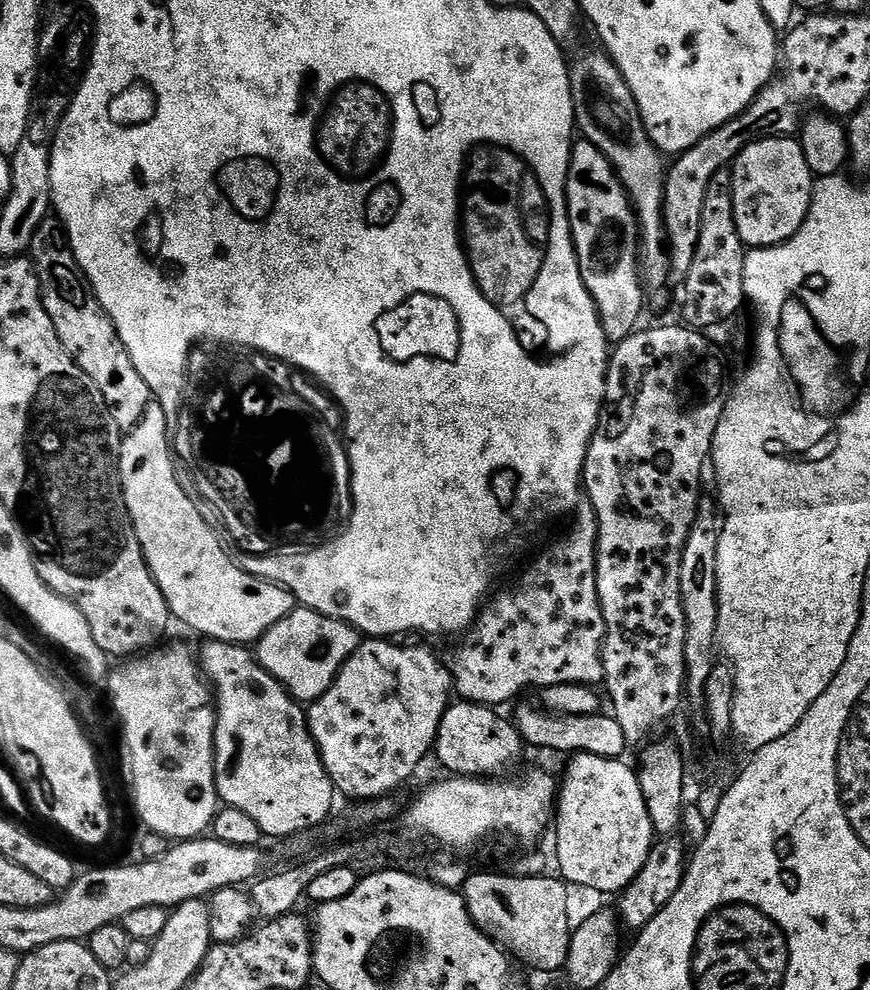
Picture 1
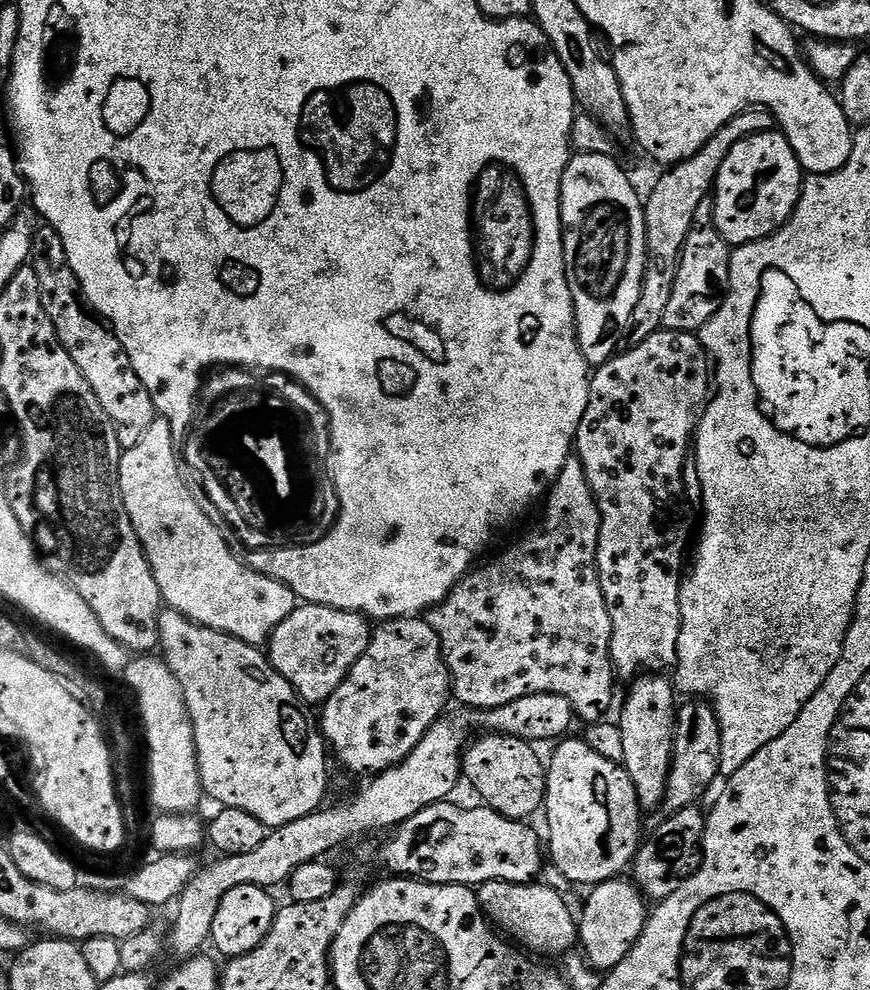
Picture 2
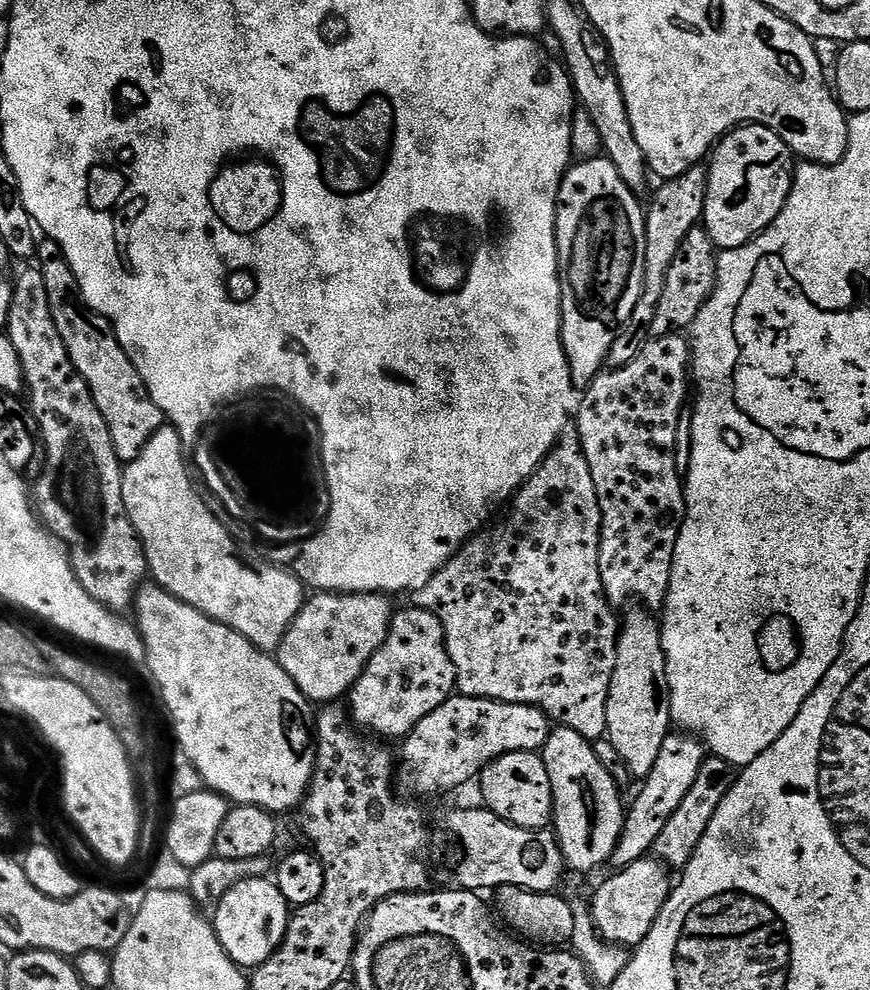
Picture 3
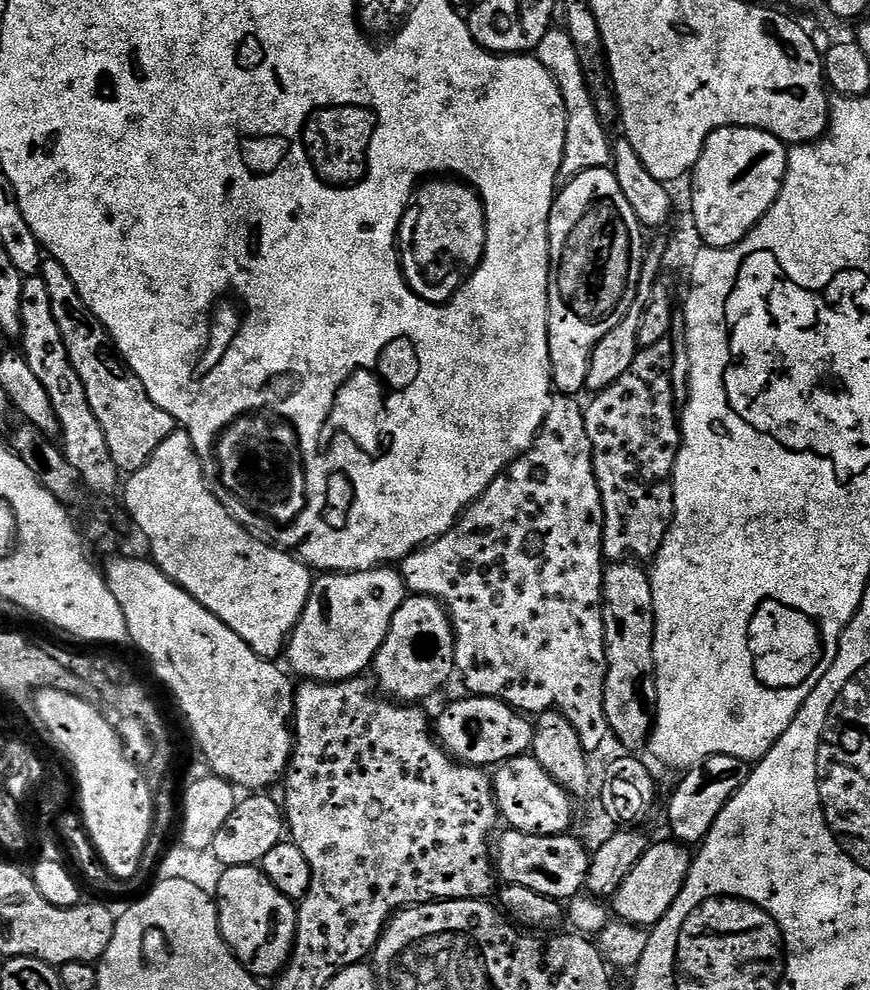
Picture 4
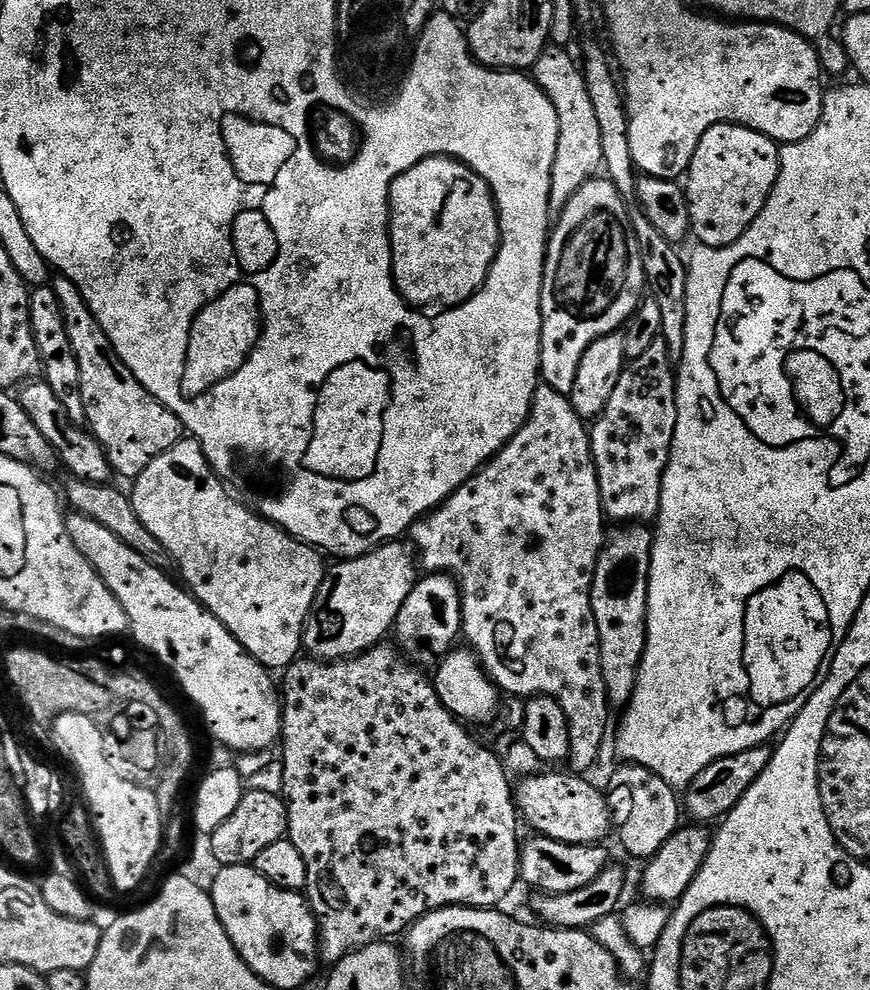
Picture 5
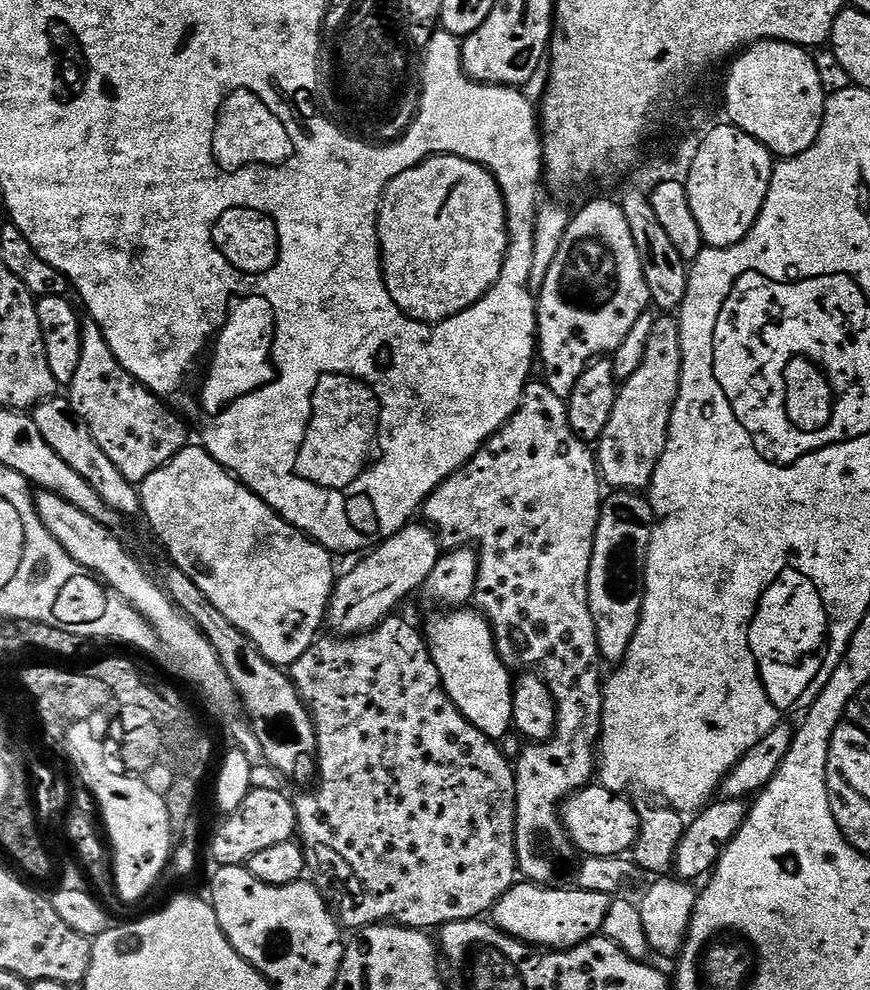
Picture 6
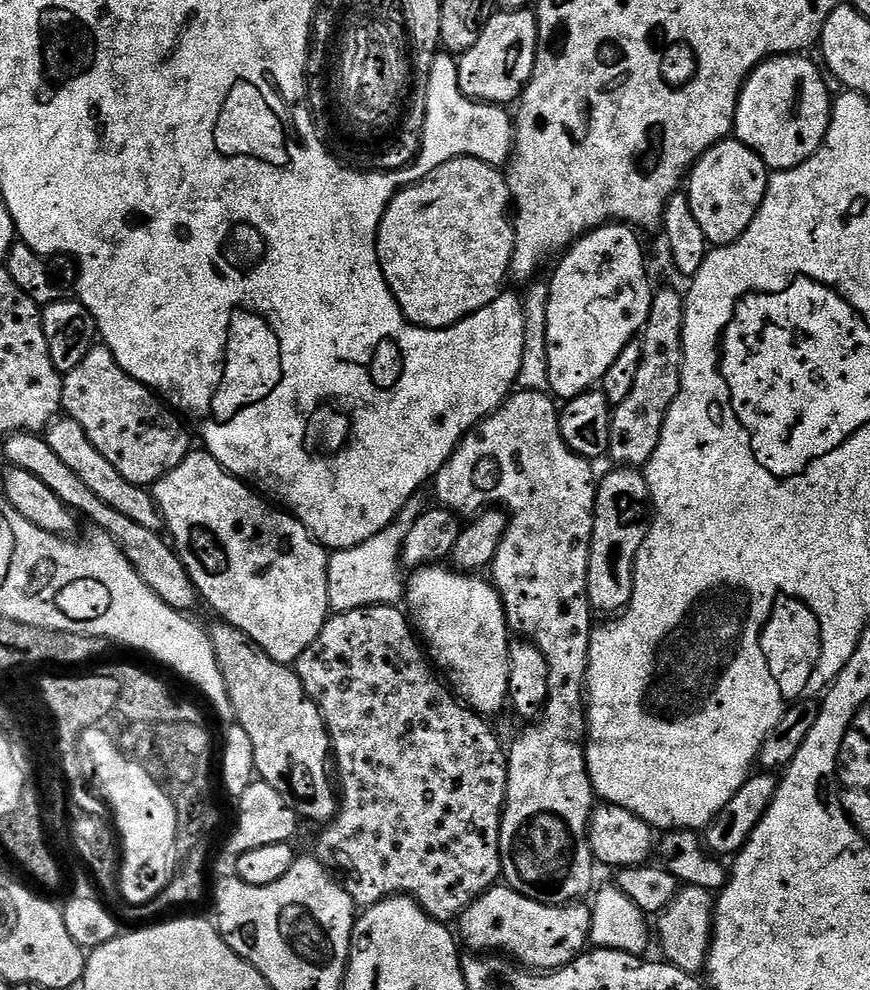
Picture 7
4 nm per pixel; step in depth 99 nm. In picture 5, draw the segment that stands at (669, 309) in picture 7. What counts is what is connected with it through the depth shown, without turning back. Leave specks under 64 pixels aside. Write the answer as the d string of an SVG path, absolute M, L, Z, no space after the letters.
M656 340L642 358L625 367L610 402L606 402L606 410L591 425L592 459L596 461L600 497L609 521L648 522L644 520L659 517L662 478L678 422L677 379L667 342Z

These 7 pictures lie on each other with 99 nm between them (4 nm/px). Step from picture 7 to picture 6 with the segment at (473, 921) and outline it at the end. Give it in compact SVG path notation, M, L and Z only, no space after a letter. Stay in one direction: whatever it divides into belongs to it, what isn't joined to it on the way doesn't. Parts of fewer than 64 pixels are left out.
M517 882L492 907L491 923L540 950L573 948L601 935L613 897L573 887L572 892L557 886Z

